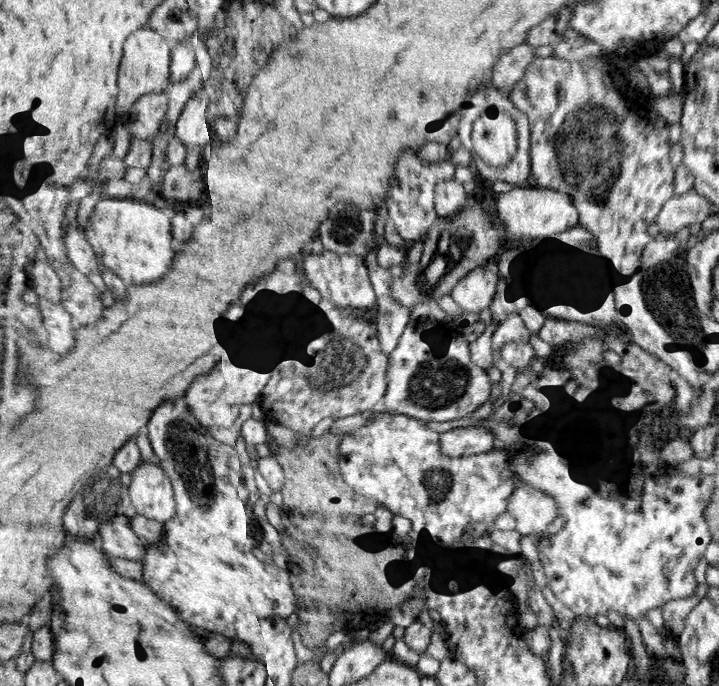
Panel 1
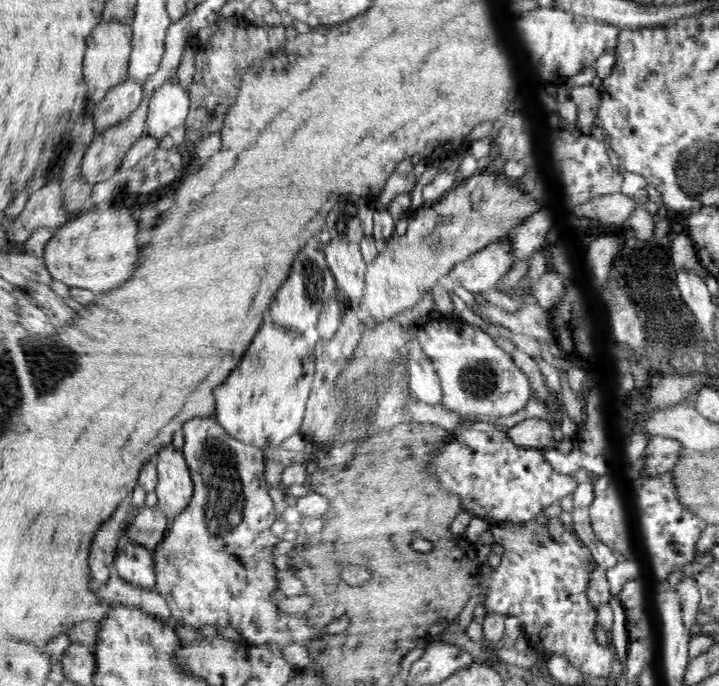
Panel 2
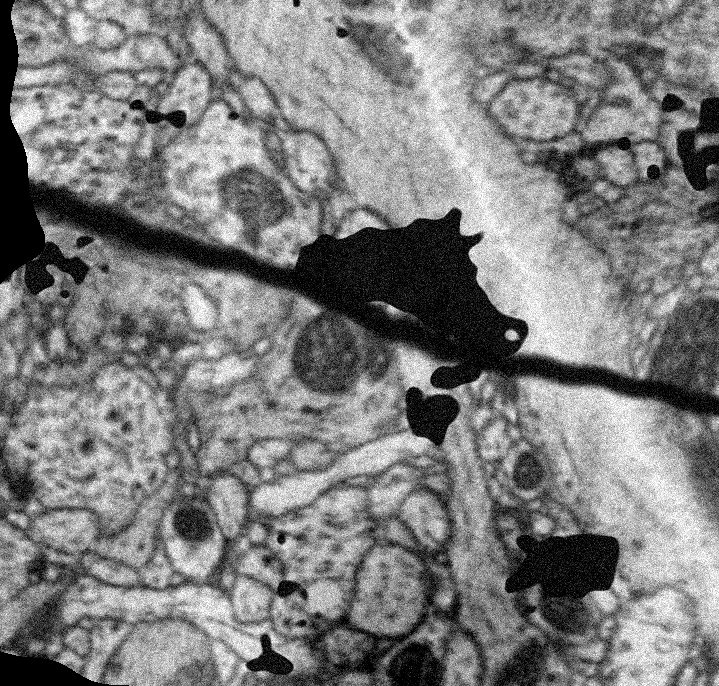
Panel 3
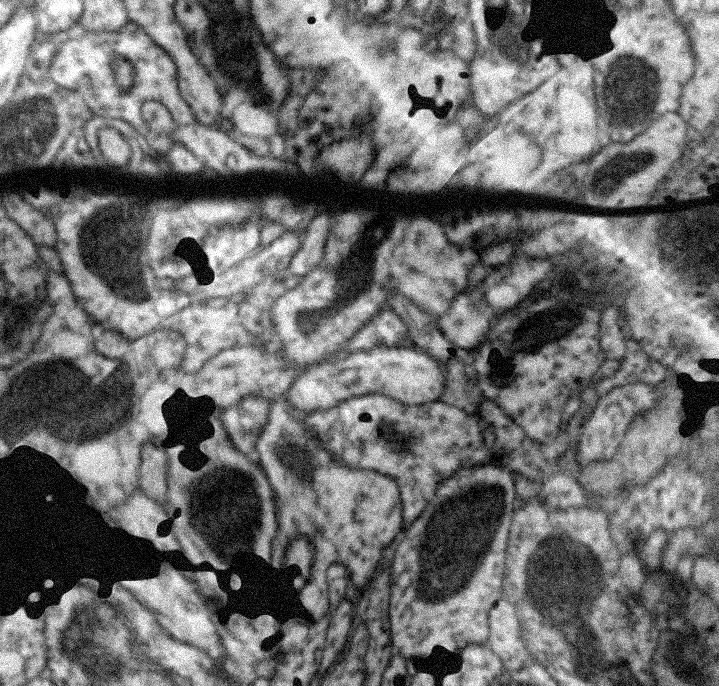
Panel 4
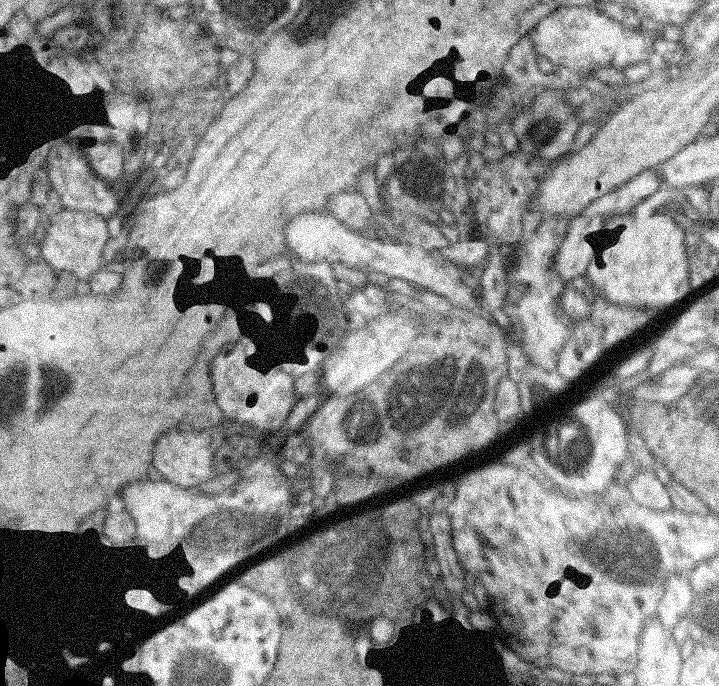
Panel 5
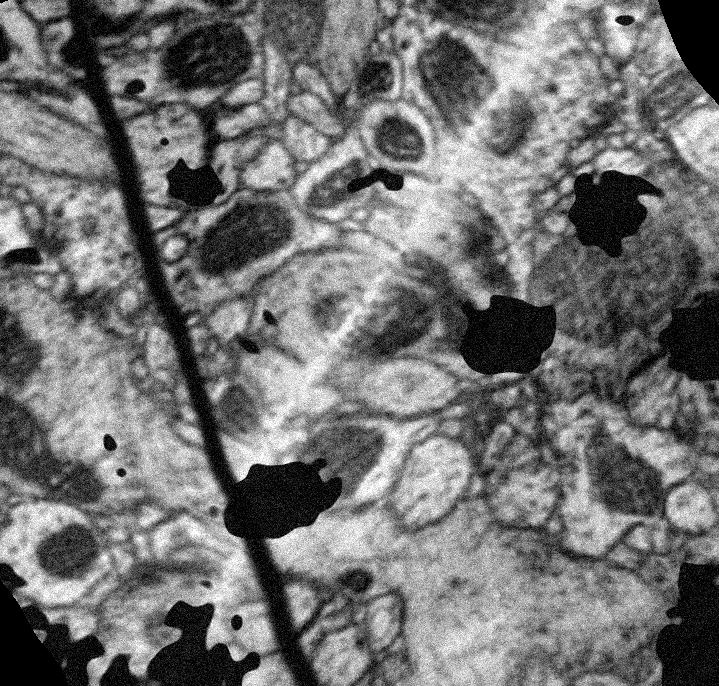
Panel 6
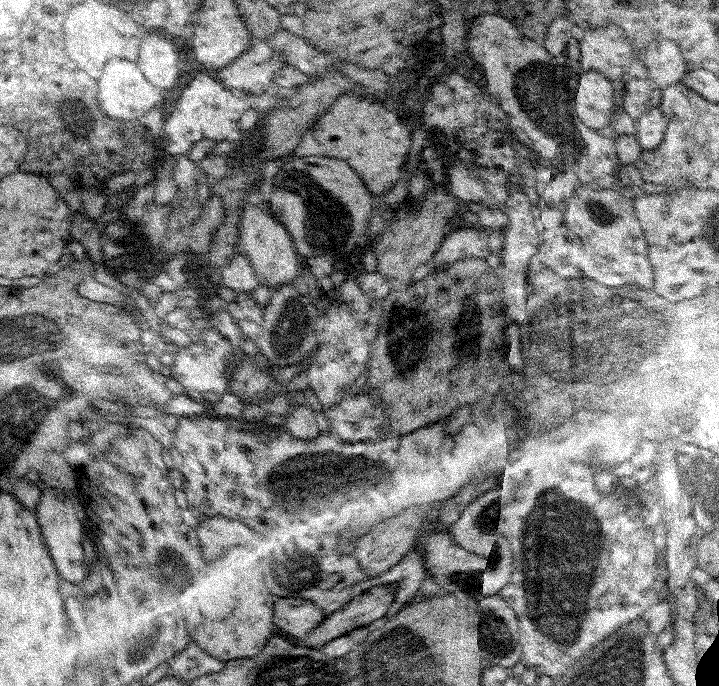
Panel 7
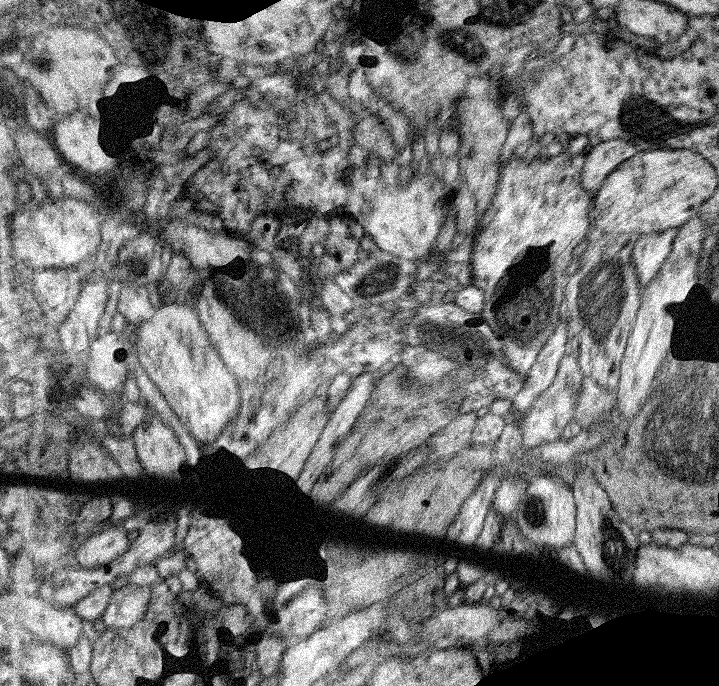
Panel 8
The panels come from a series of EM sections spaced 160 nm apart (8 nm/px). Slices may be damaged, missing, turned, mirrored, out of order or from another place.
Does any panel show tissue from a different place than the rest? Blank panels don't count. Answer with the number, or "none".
4

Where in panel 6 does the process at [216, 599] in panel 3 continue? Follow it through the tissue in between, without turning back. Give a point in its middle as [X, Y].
[216, 51]

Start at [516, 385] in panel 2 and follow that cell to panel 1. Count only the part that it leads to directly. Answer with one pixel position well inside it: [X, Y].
[432, 383]

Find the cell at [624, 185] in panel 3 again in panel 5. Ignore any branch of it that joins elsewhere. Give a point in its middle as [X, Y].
[109, 160]

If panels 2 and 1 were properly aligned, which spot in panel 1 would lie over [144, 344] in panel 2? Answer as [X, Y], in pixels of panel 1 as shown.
[135, 340]

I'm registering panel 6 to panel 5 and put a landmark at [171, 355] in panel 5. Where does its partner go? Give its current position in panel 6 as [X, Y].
[431, 537]

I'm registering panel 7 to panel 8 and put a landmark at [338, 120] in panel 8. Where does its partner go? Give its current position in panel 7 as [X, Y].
[119, 291]

